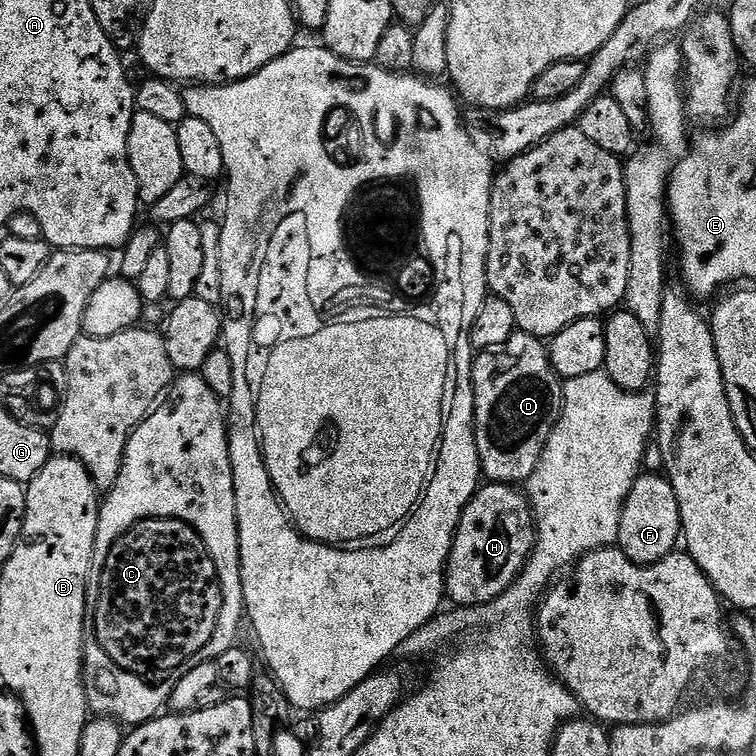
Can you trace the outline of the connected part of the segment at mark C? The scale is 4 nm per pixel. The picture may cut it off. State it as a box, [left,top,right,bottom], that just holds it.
[92,520,222,678]

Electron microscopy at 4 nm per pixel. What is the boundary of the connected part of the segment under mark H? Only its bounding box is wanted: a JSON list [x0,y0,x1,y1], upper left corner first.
[444,482,536,608]

